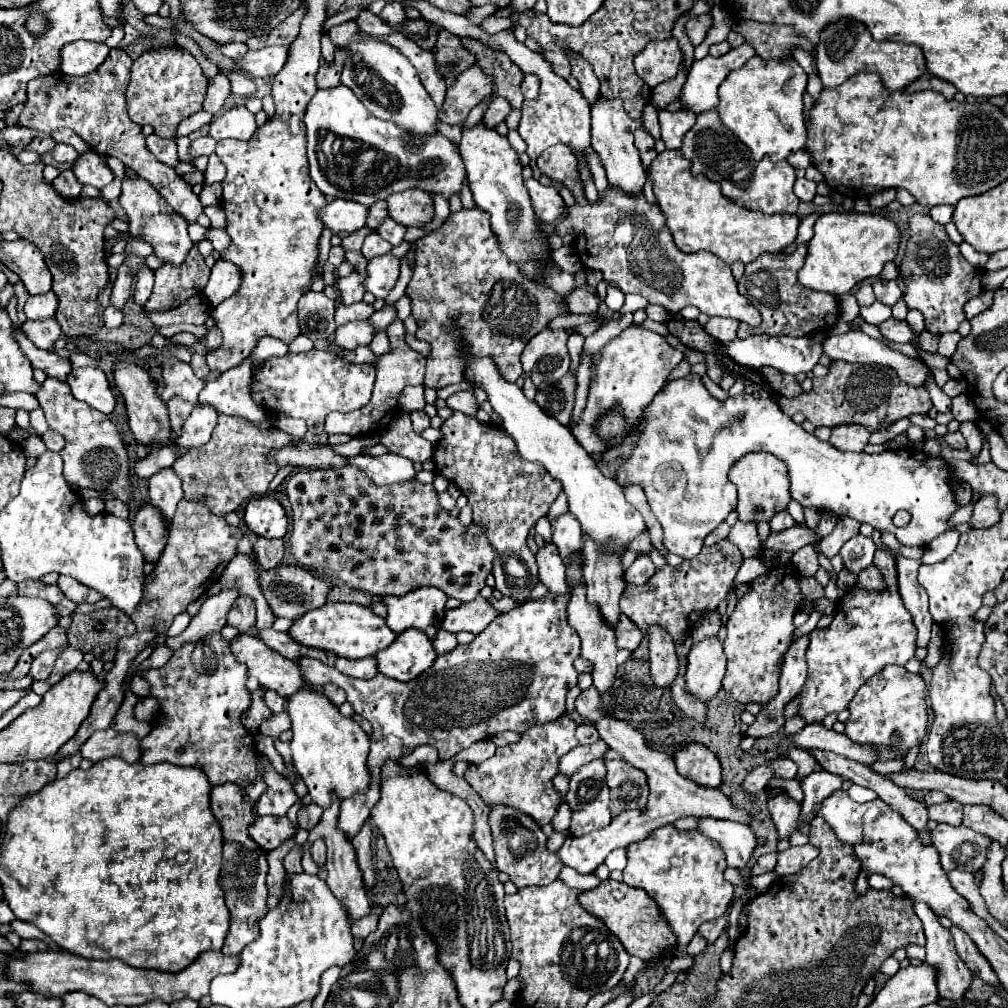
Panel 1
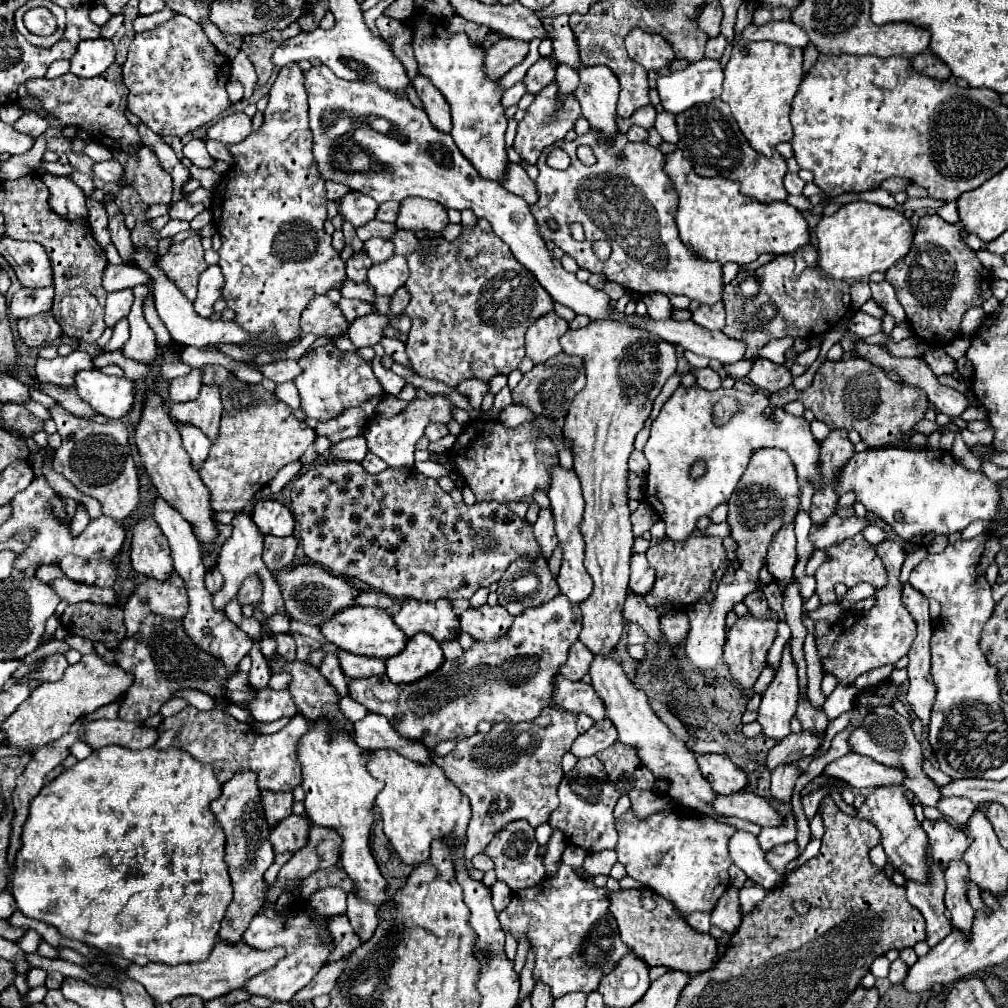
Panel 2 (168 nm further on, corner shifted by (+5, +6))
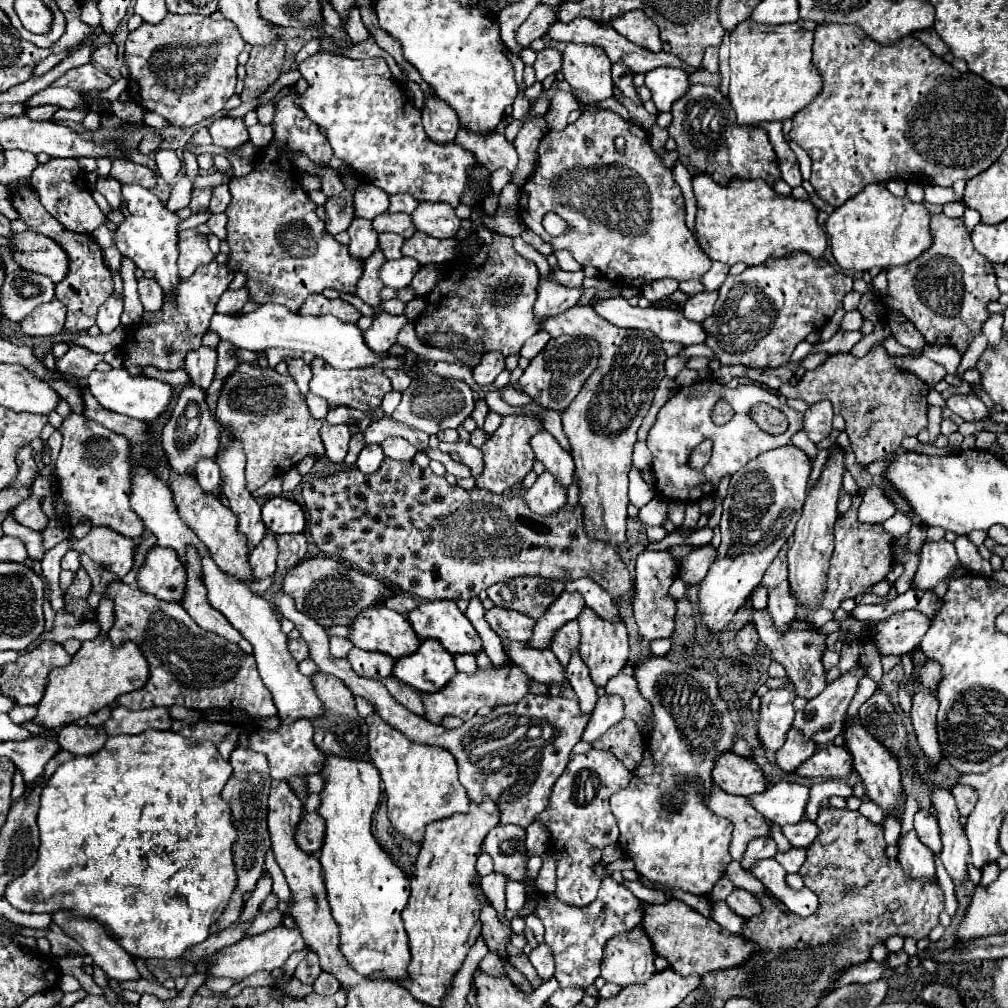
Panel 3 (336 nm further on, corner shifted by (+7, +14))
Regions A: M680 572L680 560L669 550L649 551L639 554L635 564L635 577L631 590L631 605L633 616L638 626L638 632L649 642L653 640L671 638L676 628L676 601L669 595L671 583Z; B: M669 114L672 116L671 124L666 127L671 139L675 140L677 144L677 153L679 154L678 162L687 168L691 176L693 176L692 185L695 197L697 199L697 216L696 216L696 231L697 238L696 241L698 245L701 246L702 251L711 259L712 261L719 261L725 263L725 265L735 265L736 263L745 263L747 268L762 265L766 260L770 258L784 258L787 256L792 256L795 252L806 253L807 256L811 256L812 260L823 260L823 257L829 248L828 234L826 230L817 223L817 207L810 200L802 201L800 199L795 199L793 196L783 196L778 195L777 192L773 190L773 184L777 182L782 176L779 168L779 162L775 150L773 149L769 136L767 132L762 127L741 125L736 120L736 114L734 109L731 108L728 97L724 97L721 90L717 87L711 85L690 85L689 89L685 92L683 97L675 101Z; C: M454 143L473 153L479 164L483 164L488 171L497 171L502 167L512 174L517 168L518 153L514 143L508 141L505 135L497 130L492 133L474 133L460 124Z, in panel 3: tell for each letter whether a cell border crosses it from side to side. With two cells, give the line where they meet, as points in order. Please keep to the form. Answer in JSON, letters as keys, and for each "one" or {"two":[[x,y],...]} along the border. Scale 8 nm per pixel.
{"A":"one","B":{"two":[[693,176],[696,172],[703,173],[723,186],[735,177],[760,178],[771,186]]},"C":"one"}

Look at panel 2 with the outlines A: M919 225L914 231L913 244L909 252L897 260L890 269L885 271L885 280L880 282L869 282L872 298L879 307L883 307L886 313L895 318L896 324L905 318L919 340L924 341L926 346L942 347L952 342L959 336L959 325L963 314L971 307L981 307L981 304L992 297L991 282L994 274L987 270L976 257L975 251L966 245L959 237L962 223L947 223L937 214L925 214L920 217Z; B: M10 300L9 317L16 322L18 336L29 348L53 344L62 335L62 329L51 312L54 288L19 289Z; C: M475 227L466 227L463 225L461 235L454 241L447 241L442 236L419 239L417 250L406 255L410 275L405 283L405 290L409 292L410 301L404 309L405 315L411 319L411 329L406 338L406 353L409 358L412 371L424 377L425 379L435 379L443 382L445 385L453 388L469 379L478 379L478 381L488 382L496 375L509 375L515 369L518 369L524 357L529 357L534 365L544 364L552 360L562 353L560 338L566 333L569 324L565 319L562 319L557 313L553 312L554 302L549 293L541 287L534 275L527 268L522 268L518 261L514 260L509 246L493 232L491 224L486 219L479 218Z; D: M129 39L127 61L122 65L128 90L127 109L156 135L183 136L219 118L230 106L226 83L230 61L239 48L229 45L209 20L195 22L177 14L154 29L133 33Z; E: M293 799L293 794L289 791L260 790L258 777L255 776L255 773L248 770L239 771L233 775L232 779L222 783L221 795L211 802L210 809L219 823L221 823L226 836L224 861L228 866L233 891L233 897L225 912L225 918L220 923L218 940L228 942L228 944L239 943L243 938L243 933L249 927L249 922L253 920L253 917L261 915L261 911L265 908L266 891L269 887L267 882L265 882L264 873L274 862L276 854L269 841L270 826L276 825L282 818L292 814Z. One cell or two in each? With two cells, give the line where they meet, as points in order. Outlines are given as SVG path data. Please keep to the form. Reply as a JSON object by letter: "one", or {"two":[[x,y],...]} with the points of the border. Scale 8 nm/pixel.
{"A":{"two":[[885,280],[895,290],[898,302],[906,317]]},"B":{"two":[[50,310],[38,312],[32,316],[21,317],[15,321]]},"C":{"two":[[552,312],[546,312],[539,316],[526,329],[523,338],[526,356]]},"D":{"two":[[198,23],[204,35],[229,61]]},"E":{"two":[[260,790],[259,800],[264,818],[269,826]]}}

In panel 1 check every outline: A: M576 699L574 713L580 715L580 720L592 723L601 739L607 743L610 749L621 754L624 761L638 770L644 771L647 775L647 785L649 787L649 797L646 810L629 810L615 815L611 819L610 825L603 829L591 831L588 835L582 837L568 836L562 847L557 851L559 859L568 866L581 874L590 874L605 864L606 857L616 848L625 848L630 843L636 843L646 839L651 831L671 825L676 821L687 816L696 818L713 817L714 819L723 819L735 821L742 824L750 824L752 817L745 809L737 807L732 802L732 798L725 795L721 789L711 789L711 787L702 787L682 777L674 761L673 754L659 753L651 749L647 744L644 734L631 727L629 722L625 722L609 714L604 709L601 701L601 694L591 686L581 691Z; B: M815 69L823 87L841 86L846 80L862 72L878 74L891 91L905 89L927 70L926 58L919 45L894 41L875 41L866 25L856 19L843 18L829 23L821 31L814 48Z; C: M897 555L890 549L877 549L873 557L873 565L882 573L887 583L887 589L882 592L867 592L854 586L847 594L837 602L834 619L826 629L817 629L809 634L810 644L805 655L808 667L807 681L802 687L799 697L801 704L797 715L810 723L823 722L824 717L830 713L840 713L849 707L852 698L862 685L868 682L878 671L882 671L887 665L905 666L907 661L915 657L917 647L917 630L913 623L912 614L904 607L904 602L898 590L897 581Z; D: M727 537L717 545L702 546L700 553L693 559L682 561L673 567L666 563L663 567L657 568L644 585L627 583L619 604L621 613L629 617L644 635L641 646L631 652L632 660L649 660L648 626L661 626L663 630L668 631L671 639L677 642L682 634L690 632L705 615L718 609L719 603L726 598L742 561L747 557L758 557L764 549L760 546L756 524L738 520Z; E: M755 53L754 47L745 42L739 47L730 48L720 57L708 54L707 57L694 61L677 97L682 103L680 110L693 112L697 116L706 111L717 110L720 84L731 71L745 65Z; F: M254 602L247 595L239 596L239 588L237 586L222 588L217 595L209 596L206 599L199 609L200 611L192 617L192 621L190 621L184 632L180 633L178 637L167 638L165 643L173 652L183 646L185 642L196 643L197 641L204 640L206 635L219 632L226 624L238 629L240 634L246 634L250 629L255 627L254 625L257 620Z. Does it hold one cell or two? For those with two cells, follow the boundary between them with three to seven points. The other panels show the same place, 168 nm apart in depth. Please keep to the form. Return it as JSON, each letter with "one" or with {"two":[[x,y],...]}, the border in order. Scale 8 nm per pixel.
{"A":"one","B":"one","C":"one","D":{"two":[[727,540],[739,550],[744,558]]},"E":"one","F":{"two":[[239,596],[227,612],[227,623]]}}

